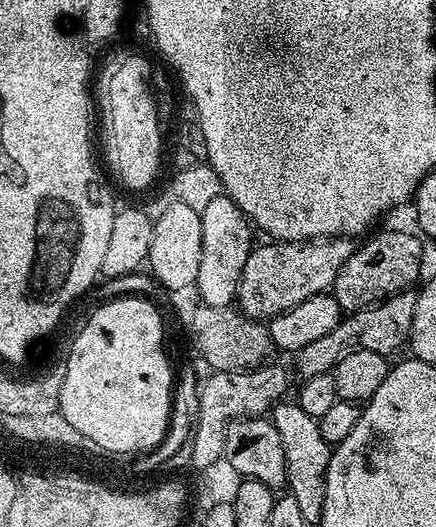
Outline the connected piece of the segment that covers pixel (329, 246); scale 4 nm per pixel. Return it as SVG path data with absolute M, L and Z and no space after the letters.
M349 238L308 242L270 240L267 243L267 246L255 245L251 249L248 260L244 262L244 272L240 272L236 306L250 320L272 319L296 308L296 304L304 304L304 300L312 296L327 293L333 287L340 268L344 268L344 260L348 260L356 249Z

